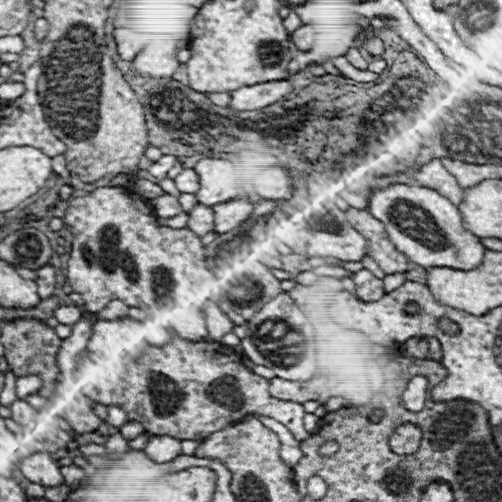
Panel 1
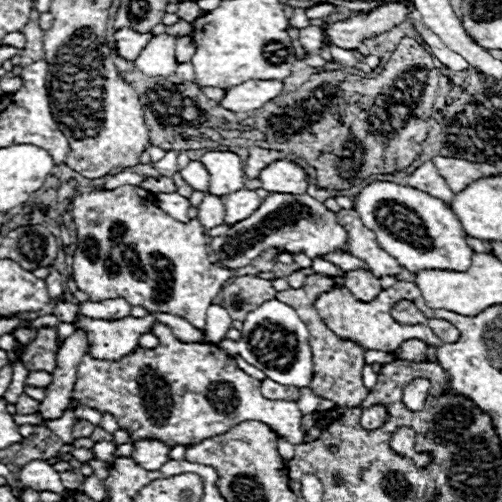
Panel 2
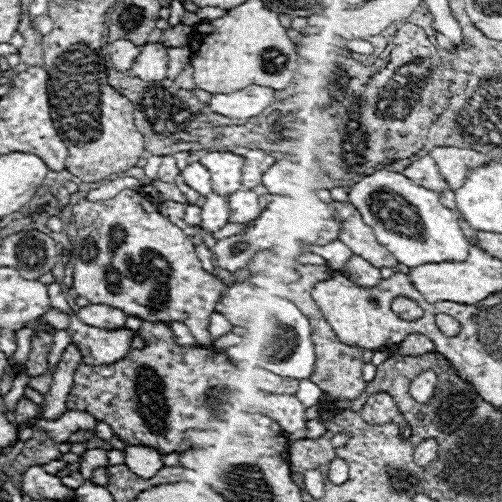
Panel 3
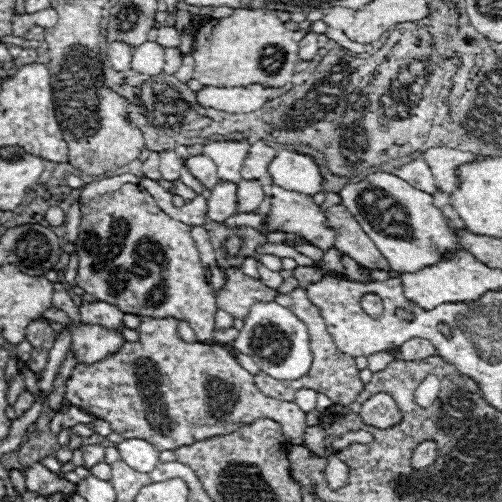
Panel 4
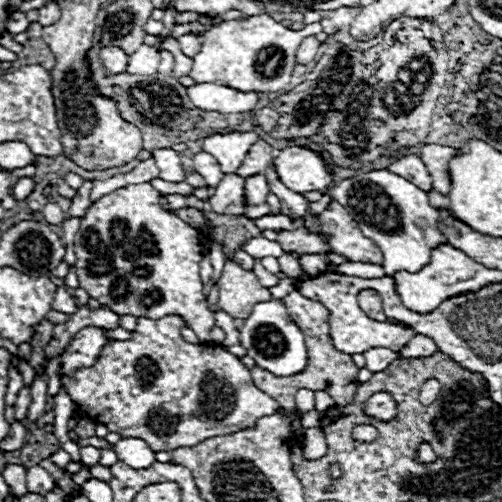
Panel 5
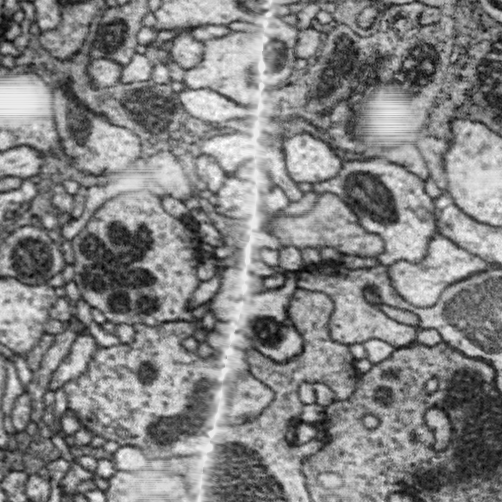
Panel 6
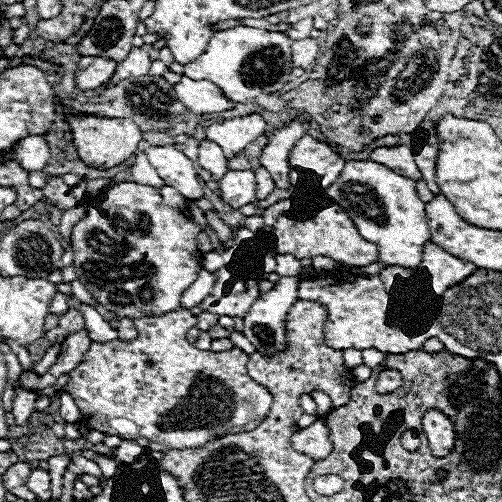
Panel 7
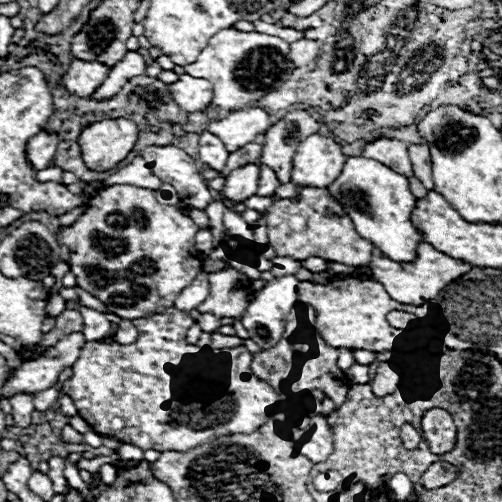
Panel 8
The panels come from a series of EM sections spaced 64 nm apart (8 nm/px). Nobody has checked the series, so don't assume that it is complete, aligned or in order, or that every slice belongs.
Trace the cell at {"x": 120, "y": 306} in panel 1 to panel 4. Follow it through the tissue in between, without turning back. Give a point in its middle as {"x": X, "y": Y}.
{"x": 101, "y": 313}

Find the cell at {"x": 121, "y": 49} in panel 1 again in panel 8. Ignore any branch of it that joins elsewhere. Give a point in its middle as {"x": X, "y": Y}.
{"x": 84, "y": 77}

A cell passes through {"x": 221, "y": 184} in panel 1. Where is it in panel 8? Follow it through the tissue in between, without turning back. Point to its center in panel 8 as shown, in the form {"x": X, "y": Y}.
{"x": 241, "y": 128}

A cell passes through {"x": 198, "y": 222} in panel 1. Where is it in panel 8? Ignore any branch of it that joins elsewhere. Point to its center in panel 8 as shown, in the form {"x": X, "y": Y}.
{"x": 240, "y": 185}

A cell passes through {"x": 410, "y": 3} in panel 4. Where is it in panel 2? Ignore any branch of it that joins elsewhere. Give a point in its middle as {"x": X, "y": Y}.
{"x": 347, "y": 35}

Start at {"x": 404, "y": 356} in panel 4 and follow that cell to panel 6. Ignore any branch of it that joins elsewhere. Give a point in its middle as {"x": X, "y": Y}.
{"x": 425, "y": 337}

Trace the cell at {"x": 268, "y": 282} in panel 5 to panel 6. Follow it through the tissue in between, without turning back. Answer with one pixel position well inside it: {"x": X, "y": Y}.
{"x": 265, "y": 271}

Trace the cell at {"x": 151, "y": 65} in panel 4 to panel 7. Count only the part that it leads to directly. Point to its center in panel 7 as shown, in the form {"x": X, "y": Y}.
{"x": 138, "y": 64}

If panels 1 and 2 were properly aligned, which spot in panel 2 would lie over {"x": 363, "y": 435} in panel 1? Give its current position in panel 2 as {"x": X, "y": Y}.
{"x": 358, "y": 439}

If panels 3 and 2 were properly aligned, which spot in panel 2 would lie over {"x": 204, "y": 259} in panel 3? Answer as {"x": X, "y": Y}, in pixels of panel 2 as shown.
{"x": 206, "y": 254}

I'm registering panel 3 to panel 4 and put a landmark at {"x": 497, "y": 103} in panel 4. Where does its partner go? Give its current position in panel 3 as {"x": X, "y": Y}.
{"x": 499, "y": 98}

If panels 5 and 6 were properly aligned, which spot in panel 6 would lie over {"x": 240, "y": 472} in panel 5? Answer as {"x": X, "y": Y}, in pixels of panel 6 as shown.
{"x": 241, "y": 464}

